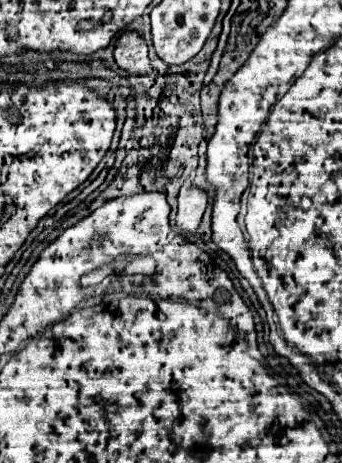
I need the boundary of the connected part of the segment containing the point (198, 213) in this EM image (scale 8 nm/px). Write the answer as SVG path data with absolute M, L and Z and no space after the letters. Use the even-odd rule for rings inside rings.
M182 187L178 195L178 213L176 213L176 227L186 233L196 233L200 227L208 197L198 187Z

